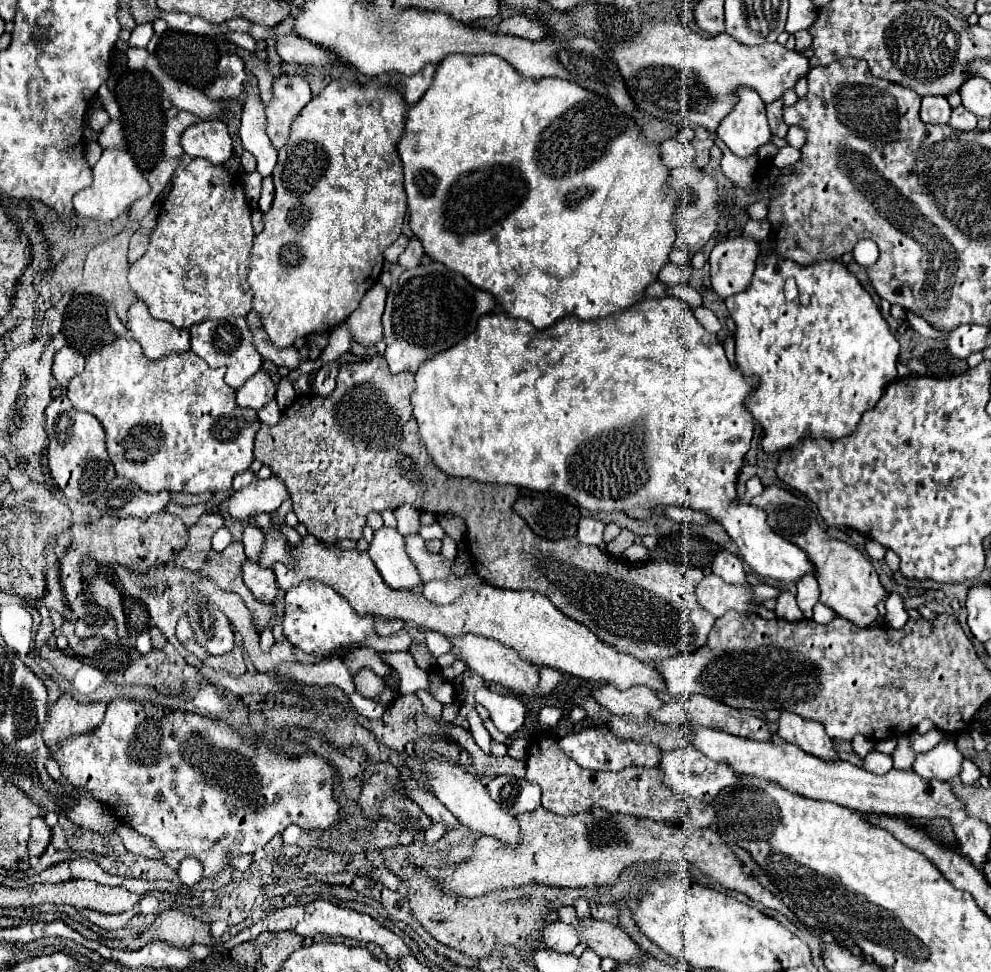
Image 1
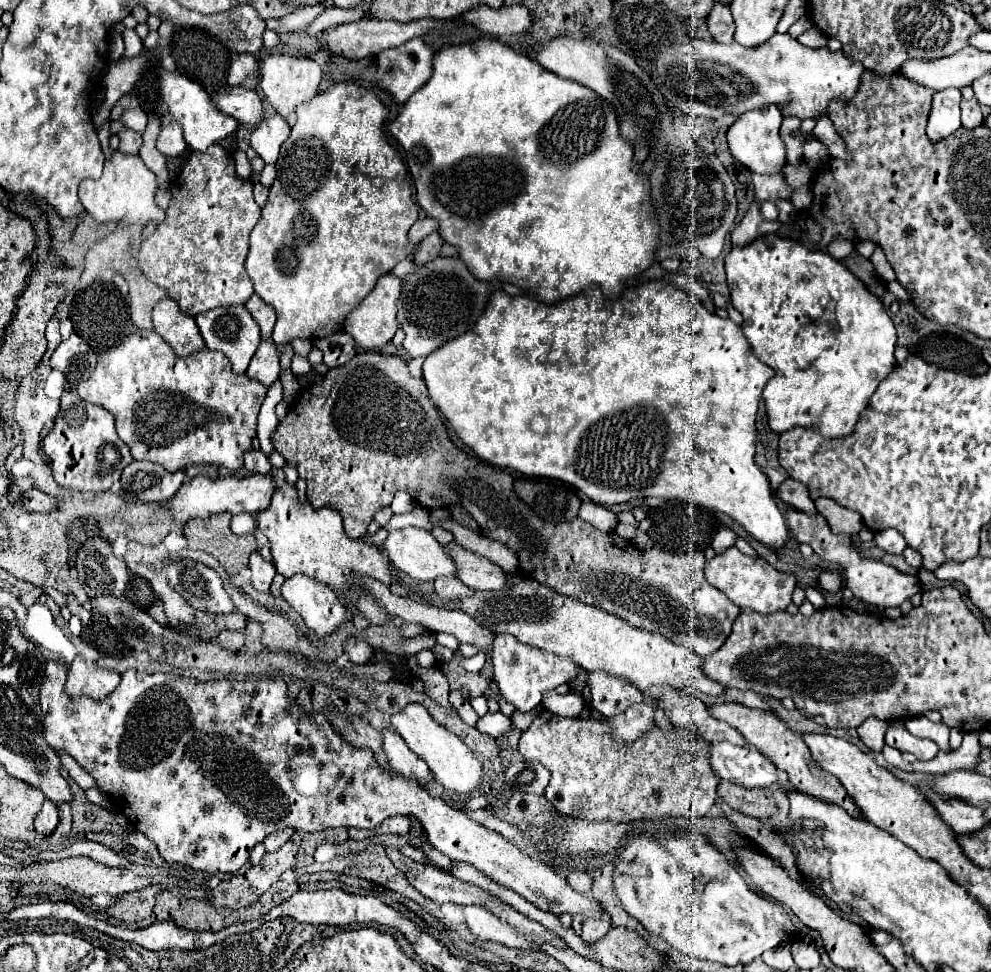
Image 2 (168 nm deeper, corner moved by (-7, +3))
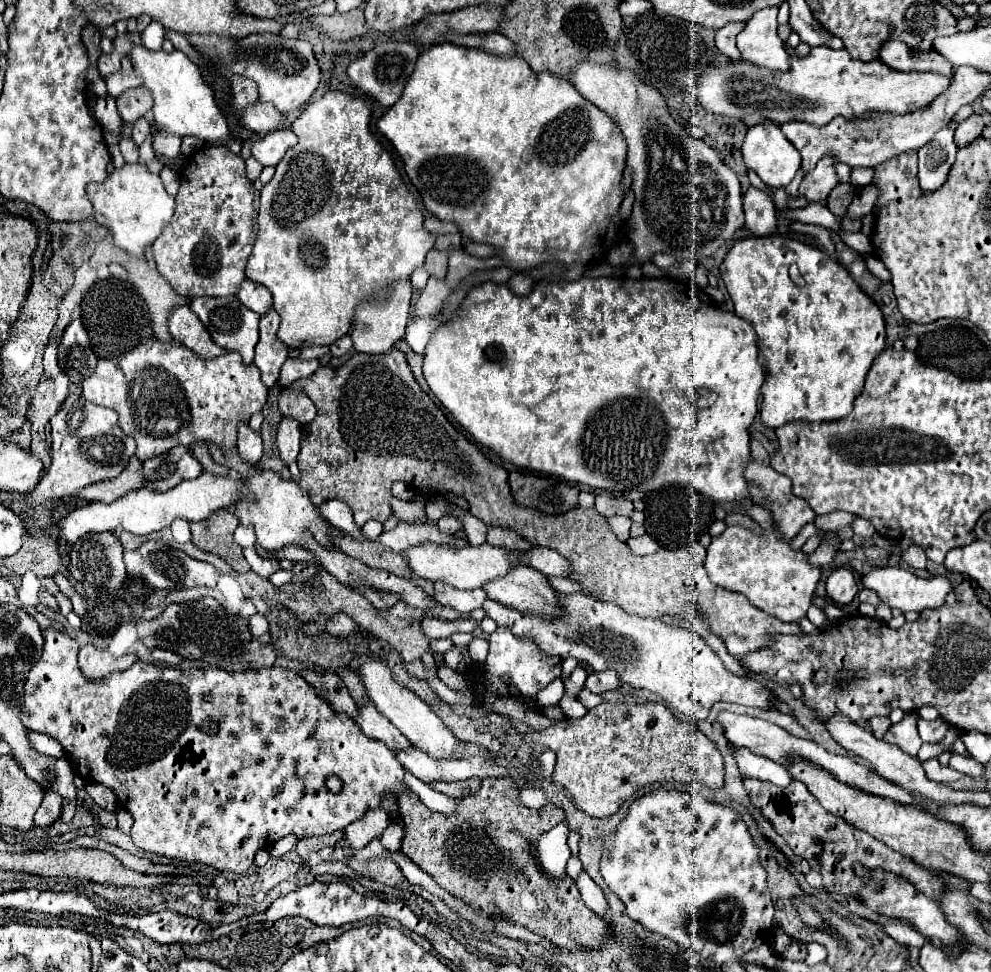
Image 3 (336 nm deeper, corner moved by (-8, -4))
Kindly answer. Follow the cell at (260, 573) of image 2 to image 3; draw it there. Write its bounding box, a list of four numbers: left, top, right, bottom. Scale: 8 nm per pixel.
[244,547,280,579]

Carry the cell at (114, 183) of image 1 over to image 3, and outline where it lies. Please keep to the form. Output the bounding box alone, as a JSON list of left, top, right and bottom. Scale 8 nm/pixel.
[86,163,176,257]

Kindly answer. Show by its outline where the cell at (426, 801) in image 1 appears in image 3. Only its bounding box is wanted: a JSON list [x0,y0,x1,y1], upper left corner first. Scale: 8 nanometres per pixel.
[356,703,410,753]

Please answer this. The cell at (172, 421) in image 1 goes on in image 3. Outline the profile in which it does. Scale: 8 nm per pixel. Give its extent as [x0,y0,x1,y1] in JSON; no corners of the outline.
[82,339,268,461]

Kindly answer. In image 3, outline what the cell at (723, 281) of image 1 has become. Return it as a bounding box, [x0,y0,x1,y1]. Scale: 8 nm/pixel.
[742,187,778,235]

